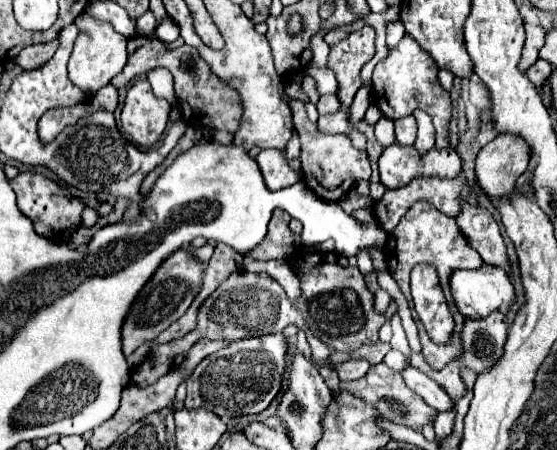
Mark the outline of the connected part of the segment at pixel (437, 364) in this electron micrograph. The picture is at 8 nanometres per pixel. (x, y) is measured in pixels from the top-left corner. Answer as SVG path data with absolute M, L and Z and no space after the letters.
M416 318L419 338L421 338L421 346L423 346L423 356L429 362L431 368L441 370L445 364L449 364L451 360L455 360L457 356L461 356L463 346L461 346L461 336L457 332L453 332L453 342L445 344L445 346L435 346L435 343L429 338L429 335L423 329L422 323Z

